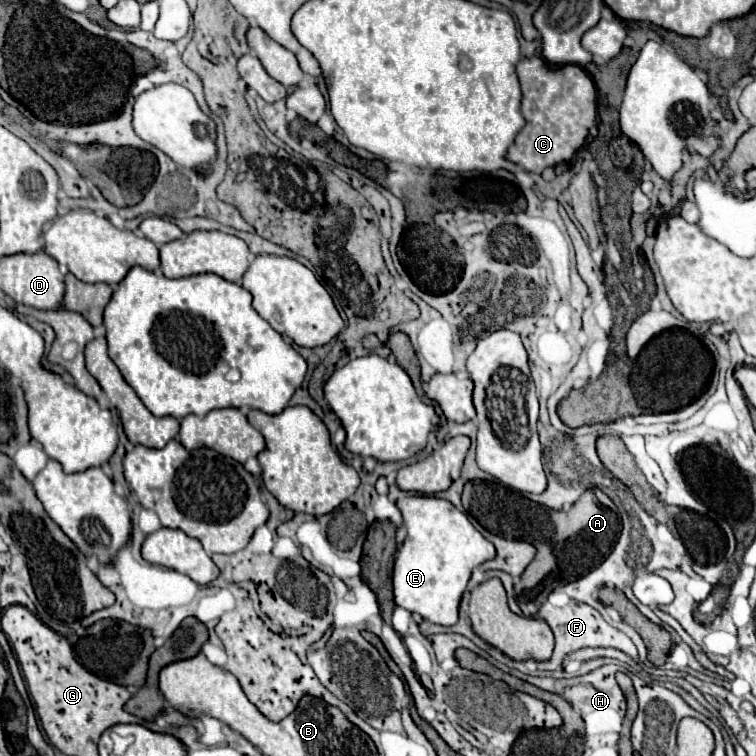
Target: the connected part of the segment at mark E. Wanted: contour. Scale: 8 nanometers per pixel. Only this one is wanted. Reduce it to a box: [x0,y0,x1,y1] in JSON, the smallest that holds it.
[393,496,496,626]

